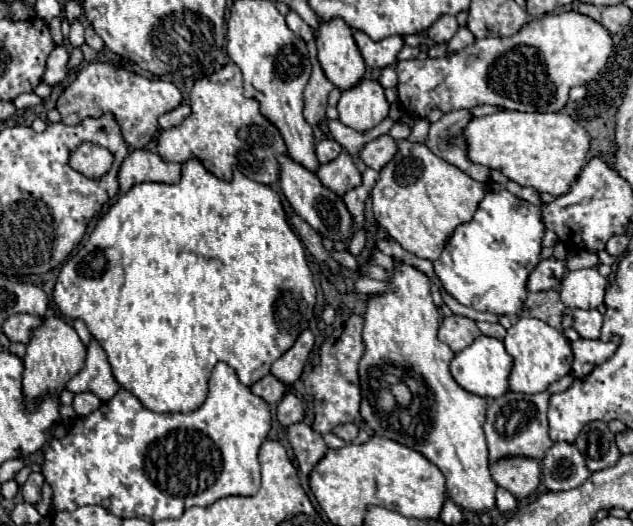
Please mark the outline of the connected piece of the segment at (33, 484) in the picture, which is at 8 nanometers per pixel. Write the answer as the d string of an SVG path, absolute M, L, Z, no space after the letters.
M31 472L29 480L21 488L25 502L35 504L35 502L41 500L41 484L43 484L43 474L41 472Z

